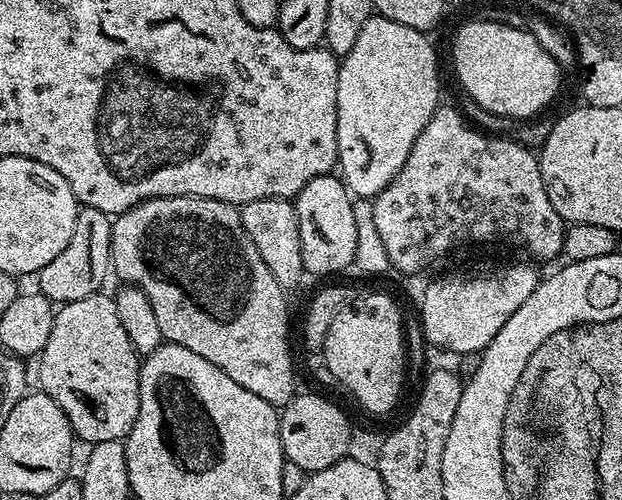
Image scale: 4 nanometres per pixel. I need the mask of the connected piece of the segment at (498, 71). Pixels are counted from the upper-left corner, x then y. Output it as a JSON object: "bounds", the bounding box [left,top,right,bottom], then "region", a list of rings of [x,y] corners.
{"bounds":[453,19,563,119],"region":[[[469,19],[453,41],[453,69],[457,72],[462,87],[465,88],[464,92],[471,99],[475,99],[479,106],[494,112],[495,115],[516,119],[532,118],[549,107],[553,96],[561,89],[561,76],[563,76],[563,70],[536,42],[528,28],[516,29],[503,23],[483,22],[476,19]]]}

